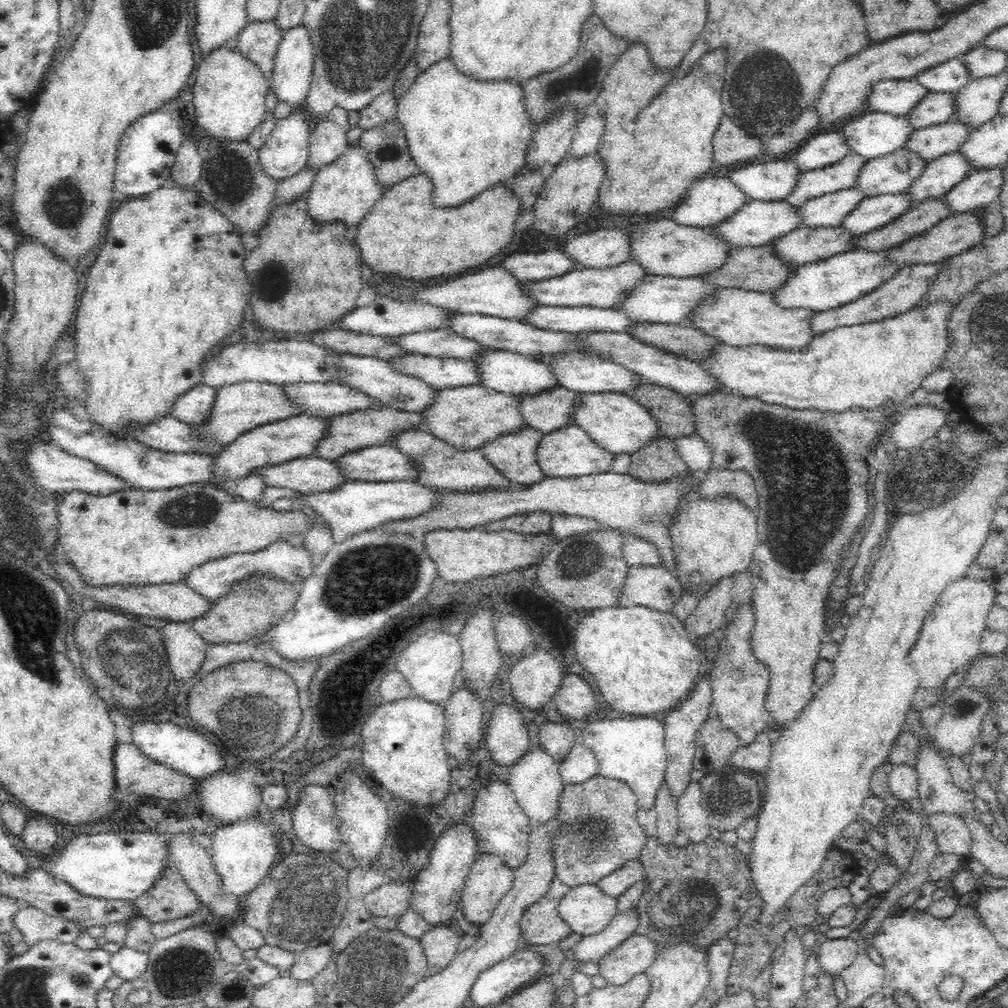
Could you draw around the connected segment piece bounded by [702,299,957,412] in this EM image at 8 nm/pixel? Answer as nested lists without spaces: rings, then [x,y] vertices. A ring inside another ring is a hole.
[[[941,299],[876,322],[840,326],[835,330],[825,331],[810,346],[800,351],[762,345],[736,347],[720,344],[715,347],[713,357],[702,363],[732,394],[753,397],[767,404],[786,406],[790,409],[844,412],[854,407],[873,410],[892,401],[902,404],[908,396],[921,388],[926,376],[941,367],[944,355],[950,347],[948,321],[956,305],[948,299]]]

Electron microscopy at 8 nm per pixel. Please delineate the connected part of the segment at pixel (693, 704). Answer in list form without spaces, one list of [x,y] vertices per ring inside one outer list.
[[[707,672],[699,677],[695,686],[688,694],[688,700],[680,704],[678,710],[670,711],[666,716],[666,720],[662,720],[664,727],[665,748],[668,752],[668,765],[665,773],[665,783],[667,784],[668,793],[673,800],[678,803],[682,798],[682,794],[686,792],[686,788],[690,786],[690,772],[693,769],[693,761],[695,758],[695,740],[696,732],[700,728],[700,724],[704,723],[706,716],[713,712],[712,709],[712,689],[708,683]]]

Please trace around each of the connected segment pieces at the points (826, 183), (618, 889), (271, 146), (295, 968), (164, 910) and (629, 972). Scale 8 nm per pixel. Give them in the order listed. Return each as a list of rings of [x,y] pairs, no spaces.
[[[852,152],[832,166],[804,171],[785,201],[794,206],[802,206],[817,196],[854,188],[858,184],[858,177],[867,160],[864,155],[860,156]]]
[[[638,856],[638,858],[628,860],[626,864],[614,870],[614,872],[610,872],[608,876],[601,878],[597,886],[606,895],[617,898],[642,878],[645,878],[645,868],[641,857]]]
[[[304,106],[292,108],[291,113],[276,122],[273,131],[266,139],[266,143],[258,148],[258,159],[262,171],[277,183],[285,178],[290,178],[300,172],[300,169],[306,167],[306,158],[308,156],[308,134],[312,122],[309,120]]]
[[[326,943],[308,947],[295,954],[294,964],[288,970],[288,977],[293,981],[310,981],[327,966],[328,958],[330,958],[330,947]]]
[[[172,868],[155,882],[148,894],[142,894],[135,902],[139,915],[155,923],[197,917],[198,901],[183,876]]]
[[[636,934],[624,940],[598,964],[599,974],[609,985],[622,986],[635,974],[645,972],[657,957],[657,944],[647,936]]]

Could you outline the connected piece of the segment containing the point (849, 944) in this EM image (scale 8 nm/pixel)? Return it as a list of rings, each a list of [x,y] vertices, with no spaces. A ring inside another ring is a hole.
[[[855,938],[826,939],[818,948],[817,962],[821,970],[838,975],[856,958],[859,946]]]

